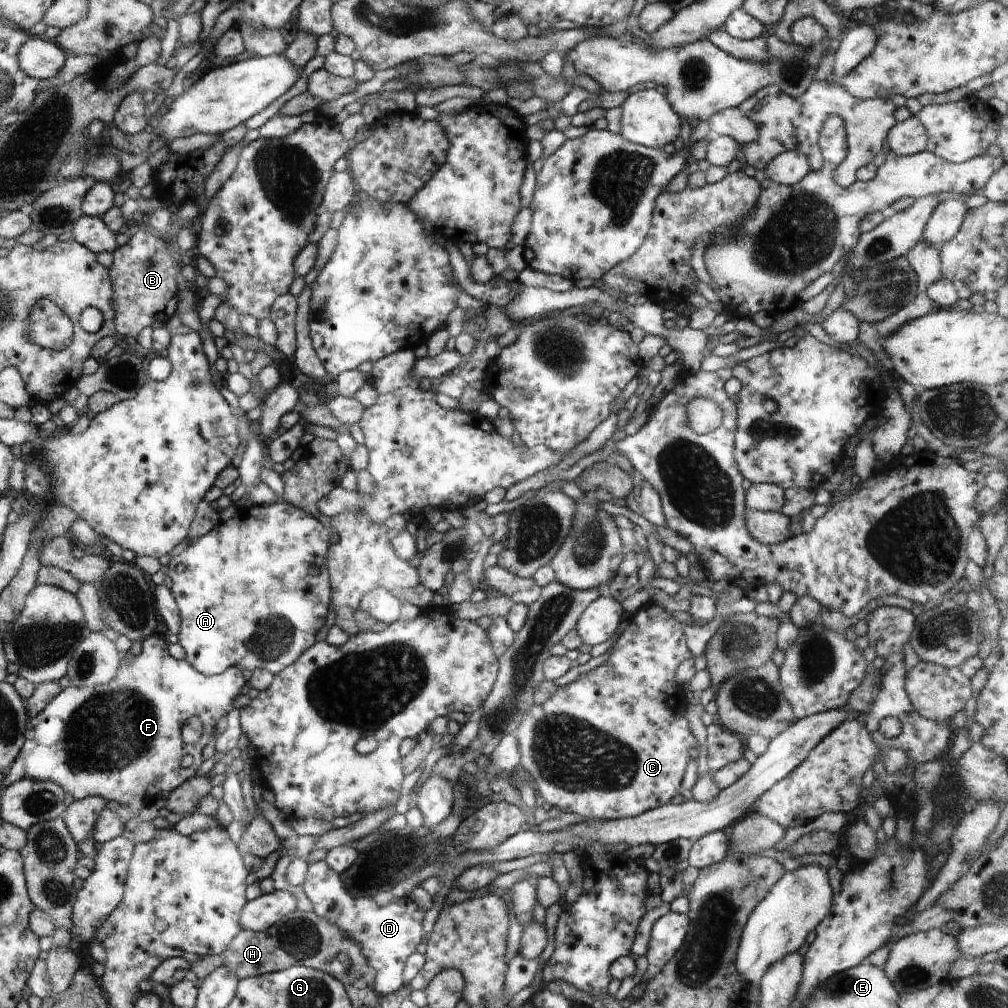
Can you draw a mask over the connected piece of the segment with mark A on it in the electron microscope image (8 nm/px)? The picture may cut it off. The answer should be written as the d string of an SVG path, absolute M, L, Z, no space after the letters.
M276 501L270 506L259 508L246 506L240 508L239 512L232 518L221 521L210 532L203 534L200 538L192 541L188 548L173 556L170 562L163 568L165 574L170 576L172 586L170 590L174 595L178 610L181 616L181 625L176 635L177 642L184 648L184 658L198 671L206 676L222 674L227 668L238 667L250 672L264 669L273 675L279 674L283 668L291 665L300 655L308 650L316 641L318 631L325 626L328 612L331 611L331 584L329 572L326 566L326 557L330 548L330 537L332 532L309 515L305 510L295 507L293 504L282 504Z

